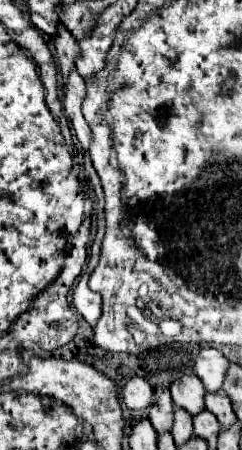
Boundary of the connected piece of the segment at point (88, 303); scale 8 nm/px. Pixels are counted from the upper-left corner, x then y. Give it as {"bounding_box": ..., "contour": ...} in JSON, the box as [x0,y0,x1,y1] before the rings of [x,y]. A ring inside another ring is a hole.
{"bounding_box":[73,273,101,327],"contour":[[[85,273],[79,277],[77,281],[77,287],[73,289],[73,303],[77,307],[77,311],[85,317],[85,321],[95,327],[99,317],[101,317],[101,295],[99,293],[93,293],[89,287],[87,287],[87,279]]]}

